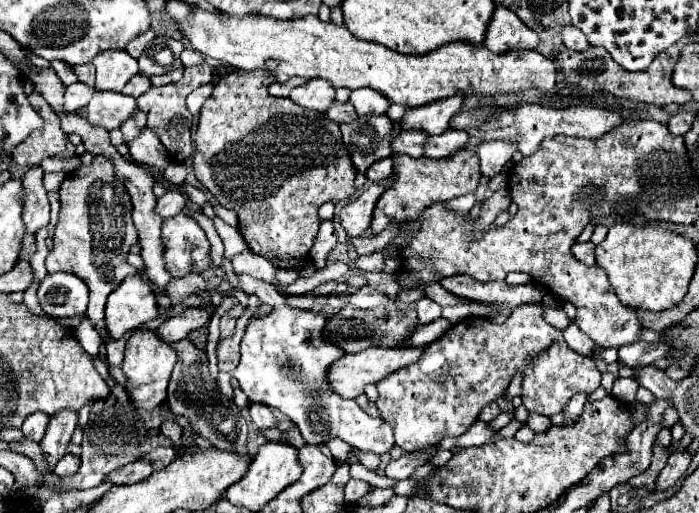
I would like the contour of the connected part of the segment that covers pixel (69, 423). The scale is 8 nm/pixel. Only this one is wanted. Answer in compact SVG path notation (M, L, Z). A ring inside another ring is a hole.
M62 410L62 414L56 414L56 418L50 420L46 436L40 442L42 452L50 462L50 468L54 468L56 462L66 454L66 446L72 438L76 424L78 424L78 414L74 414L74 410Z

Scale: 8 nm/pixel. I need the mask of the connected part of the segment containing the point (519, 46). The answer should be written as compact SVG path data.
M496 6L492 20L486 26L482 44L494 54L504 54L508 50L534 50L538 44L538 34L516 18L512 10L506 10L506 6Z

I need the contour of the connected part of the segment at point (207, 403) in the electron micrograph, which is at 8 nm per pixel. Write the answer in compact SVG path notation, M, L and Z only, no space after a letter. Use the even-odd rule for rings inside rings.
M188 338L172 344L178 352L178 364L174 366L170 386L168 386L168 406L176 416L184 416L190 420L196 434L202 434L210 440L210 444L218 446L220 450L232 450L232 452L246 452L246 434L248 424L242 418L240 410L232 402L220 402L220 390L218 384L210 376L210 362L206 358L204 350L198 350ZM200 422L206 426L200 430ZM226 426L226 432L224 432ZM222 438L226 442L222 442Z

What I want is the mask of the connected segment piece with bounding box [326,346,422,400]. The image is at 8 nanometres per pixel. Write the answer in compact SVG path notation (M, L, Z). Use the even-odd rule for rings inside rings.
M368 348L362 350L358 354L346 354L342 358L338 358L338 362L334 362L334 366L330 366L330 370L326 370L326 380L330 382L330 388L342 396L342 398L356 398L364 392L366 384L376 384L378 380L382 380L386 374L404 368L412 362L416 362L422 354L422 348Z

